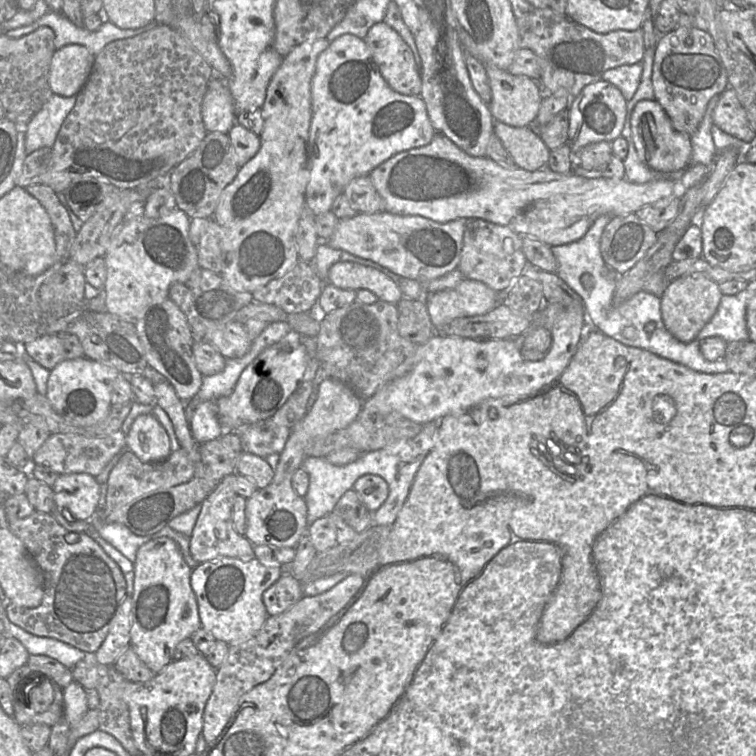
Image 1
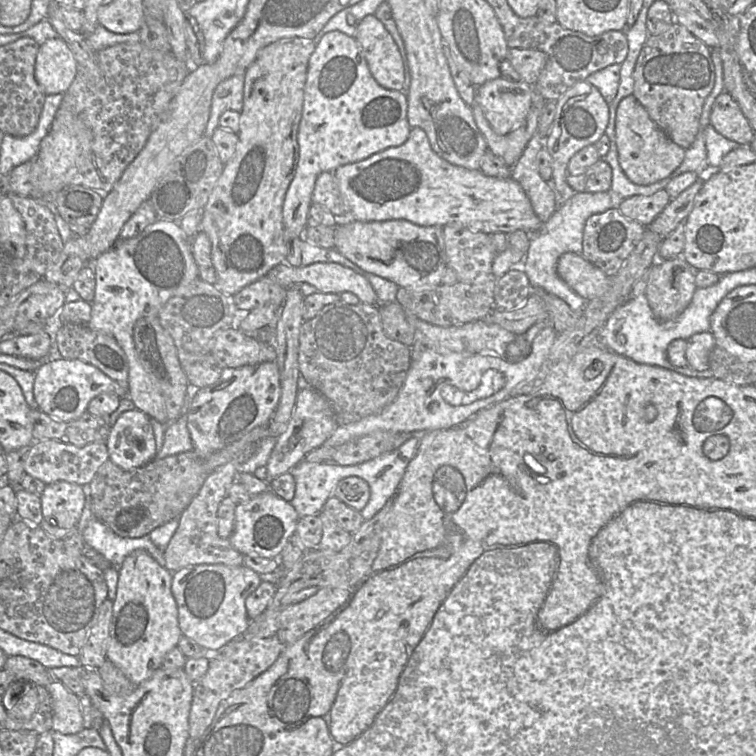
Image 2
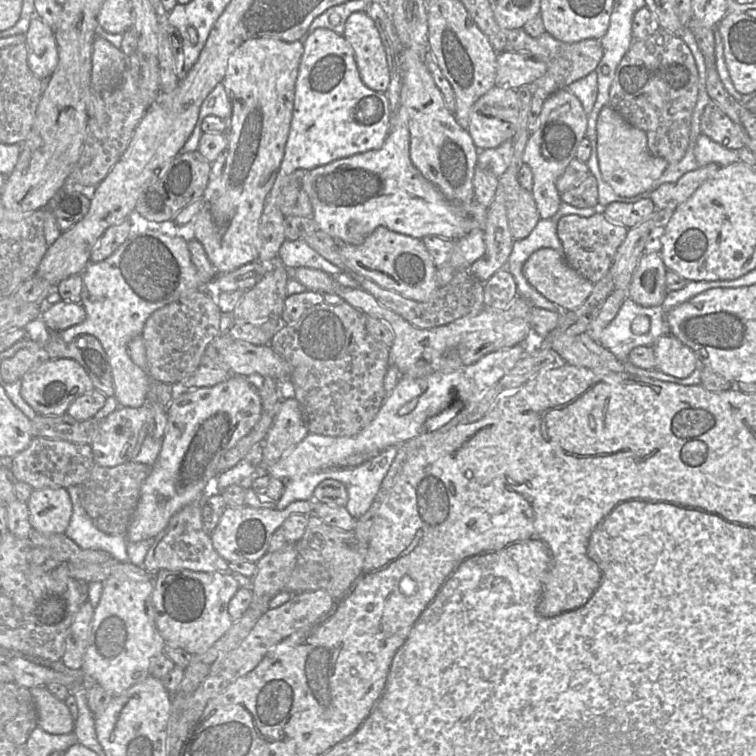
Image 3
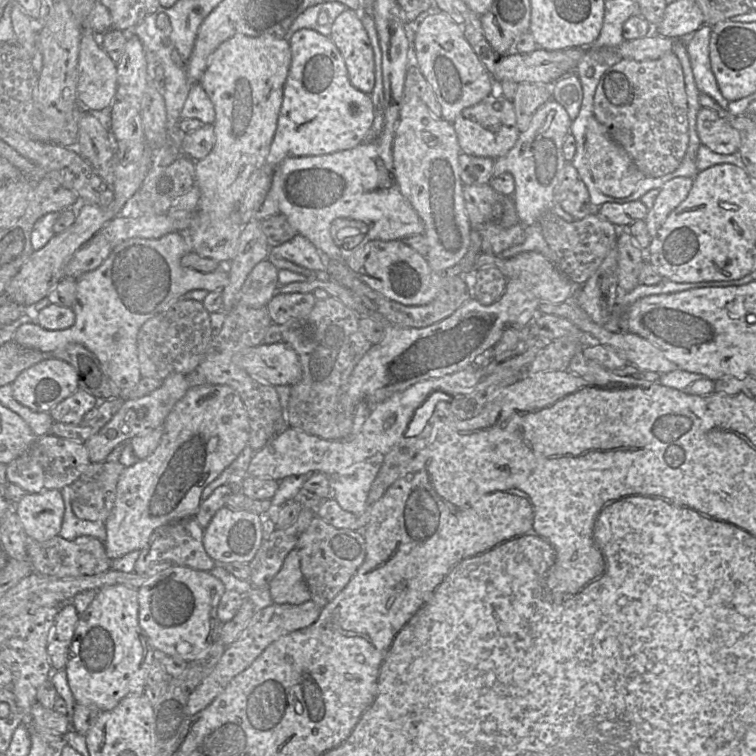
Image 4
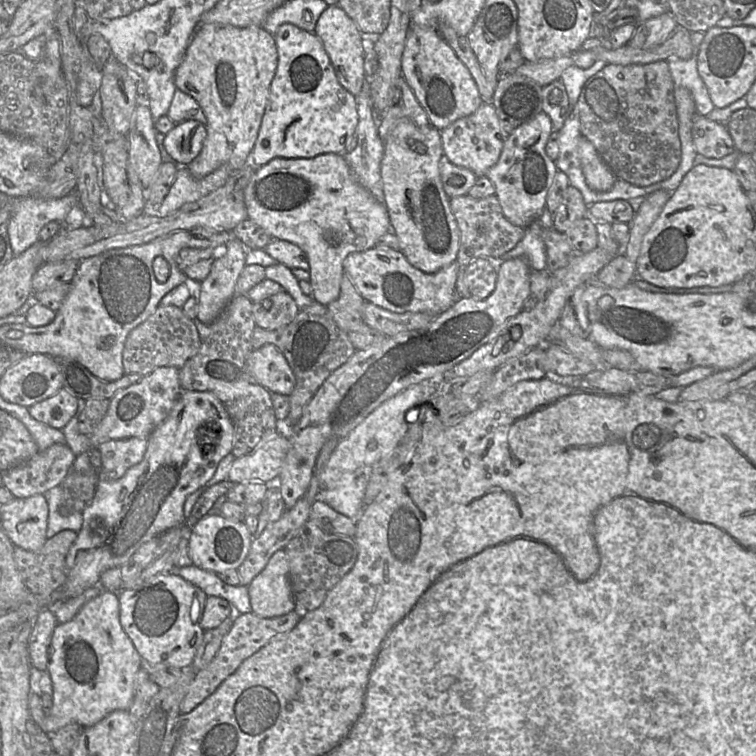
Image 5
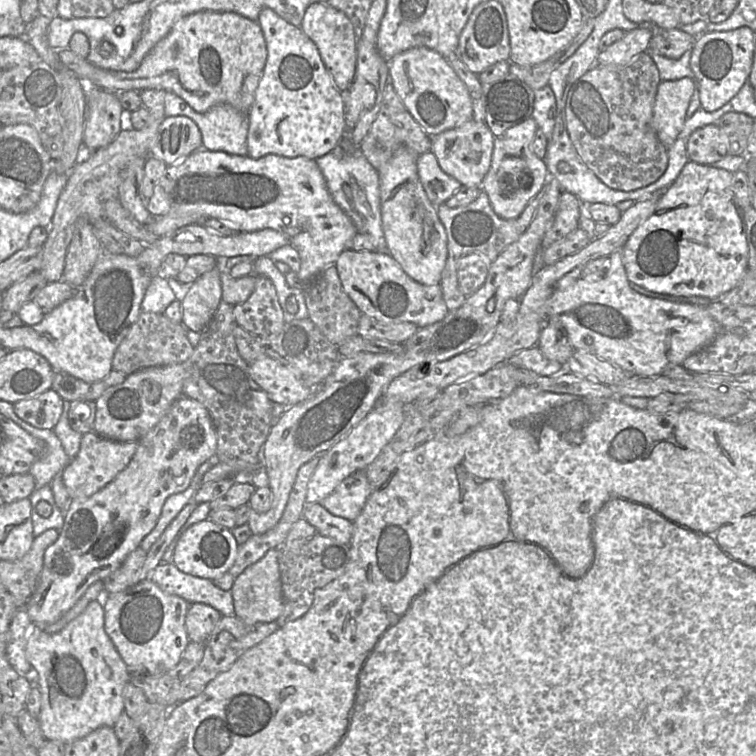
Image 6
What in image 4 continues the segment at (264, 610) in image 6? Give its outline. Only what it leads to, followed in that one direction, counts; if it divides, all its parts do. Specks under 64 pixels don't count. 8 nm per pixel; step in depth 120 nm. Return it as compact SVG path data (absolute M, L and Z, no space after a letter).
M295 549L285 557L281 569L269 583L268 590L274 604L299 605L310 600L309 588Z

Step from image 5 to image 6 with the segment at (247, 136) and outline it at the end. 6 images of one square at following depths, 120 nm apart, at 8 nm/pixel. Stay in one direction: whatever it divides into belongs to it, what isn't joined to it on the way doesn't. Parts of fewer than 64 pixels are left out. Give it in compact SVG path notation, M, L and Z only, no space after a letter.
M199 11L182 17L133 72L97 67L70 49L60 49L56 52L64 68L73 71L81 80L89 80L94 86L111 92L160 89L181 97L199 113L204 113L215 105L227 104L246 115L253 104L255 91L267 60L266 42L259 24L235 12L227 11Z

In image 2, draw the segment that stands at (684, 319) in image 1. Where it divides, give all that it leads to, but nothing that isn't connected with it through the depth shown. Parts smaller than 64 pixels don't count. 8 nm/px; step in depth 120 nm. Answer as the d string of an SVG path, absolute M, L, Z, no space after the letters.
M683 258L658 260L648 271L644 295L661 322L679 317L697 289L694 270Z

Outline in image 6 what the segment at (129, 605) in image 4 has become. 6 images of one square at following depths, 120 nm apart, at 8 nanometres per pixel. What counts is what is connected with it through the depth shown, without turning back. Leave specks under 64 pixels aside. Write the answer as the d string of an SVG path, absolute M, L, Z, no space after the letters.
M104 600L92 601L86 609L61 631L48 634L37 627L26 645L26 658L38 672L38 688L42 694L39 722L46 740L71 744L100 727L113 727L124 712L123 692L130 673L104 629Z

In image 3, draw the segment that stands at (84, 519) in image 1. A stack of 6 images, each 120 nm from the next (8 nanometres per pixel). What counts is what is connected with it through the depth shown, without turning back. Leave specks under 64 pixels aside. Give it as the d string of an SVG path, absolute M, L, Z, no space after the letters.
M67 488L34 489L26 502L33 529L47 534L65 532L73 512Z

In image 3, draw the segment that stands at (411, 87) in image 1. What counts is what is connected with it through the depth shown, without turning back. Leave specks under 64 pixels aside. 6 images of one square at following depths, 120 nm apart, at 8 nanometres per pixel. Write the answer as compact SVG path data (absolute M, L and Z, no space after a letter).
M352 13L345 21L343 37L350 44L363 83L386 92L391 81L387 54L374 21L365 13Z

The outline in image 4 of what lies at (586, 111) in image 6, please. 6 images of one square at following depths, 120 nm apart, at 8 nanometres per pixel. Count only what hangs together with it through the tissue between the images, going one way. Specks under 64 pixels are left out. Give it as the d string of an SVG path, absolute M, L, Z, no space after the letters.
M671 51L655 60L621 59L609 67L595 90L593 115L606 127L611 139L627 152L645 178L661 177L675 171L683 161L689 145L687 94L678 57Z

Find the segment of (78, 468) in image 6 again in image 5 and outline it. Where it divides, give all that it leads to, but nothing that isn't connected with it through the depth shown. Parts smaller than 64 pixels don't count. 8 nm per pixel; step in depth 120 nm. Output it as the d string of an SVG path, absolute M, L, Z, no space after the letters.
M148 438L109 440L95 448L101 455L99 480L117 480L144 457Z

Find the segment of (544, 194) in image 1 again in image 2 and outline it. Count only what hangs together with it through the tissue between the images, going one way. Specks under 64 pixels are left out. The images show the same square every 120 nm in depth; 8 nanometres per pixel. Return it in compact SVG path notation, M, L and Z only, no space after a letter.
M417 127L411 129L408 139L402 145L387 148L359 162L340 166L332 173L348 207L348 215L335 216L336 226L353 220L407 220L425 227L460 225L471 231L487 234L524 231L532 235L538 232L543 224L517 181L511 177L489 177L478 169L469 170L449 163L433 151L426 133Z

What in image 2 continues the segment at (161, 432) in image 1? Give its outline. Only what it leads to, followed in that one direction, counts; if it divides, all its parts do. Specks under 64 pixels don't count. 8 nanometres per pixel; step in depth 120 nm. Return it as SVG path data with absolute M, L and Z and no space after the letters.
M140 410L123 412L112 424L105 442L109 460L121 468L139 467L156 459L151 418Z

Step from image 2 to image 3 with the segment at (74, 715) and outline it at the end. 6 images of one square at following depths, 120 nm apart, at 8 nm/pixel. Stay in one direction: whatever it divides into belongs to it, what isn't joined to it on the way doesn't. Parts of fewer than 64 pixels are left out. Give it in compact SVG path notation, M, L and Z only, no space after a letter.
M44 686L31 688L30 691L37 708L38 725L42 729L51 734L73 731L74 719L65 701L54 697Z

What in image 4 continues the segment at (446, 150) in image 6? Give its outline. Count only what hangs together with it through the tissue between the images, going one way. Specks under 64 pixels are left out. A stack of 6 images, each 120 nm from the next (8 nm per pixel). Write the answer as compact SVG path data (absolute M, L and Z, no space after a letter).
M494 90L485 99L465 109L453 122L458 144L465 155L502 158L515 145L519 134L517 119L511 100Z

